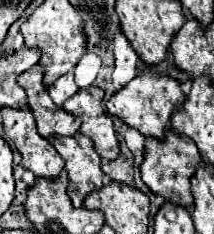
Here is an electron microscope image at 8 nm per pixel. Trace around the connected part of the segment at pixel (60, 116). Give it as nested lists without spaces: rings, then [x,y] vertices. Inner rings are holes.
[[[36,64],[18,78],[18,84],[28,92],[28,106],[34,112],[38,132],[44,138],[54,134],[60,134],[60,136],[76,134],[80,130],[78,116],[68,114],[64,108],[52,102],[48,88],[42,82],[42,76],[44,76],[44,68],[42,64]]]

